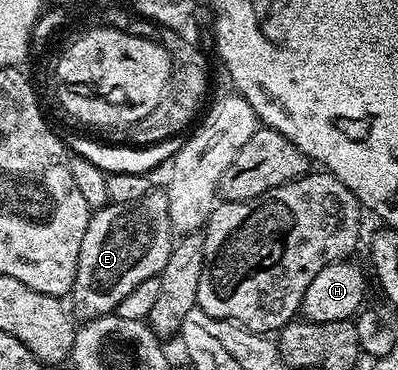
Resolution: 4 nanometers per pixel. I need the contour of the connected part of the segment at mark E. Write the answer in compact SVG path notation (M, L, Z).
M149 190L147 195L133 203L108 203L91 212L86 225L86 237L82 237L82 249L78 253L78 269L70 292L70 311L77 320L97 319L100 315L115 312L122 297L138 289L142 281L155 279L172 252L174 232L168 216L168 196L163 190Z

